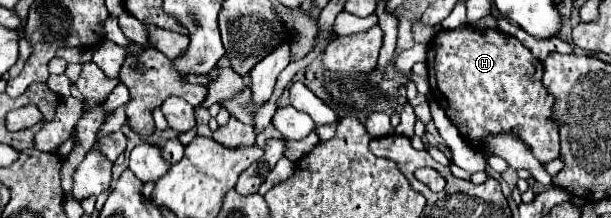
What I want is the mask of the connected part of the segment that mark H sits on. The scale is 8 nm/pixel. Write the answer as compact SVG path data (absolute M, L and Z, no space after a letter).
M460 27L440 31L428 49L428 81L434 99L446 111L472 147L494 133L514 131L530 145L534 157L548 163L560 153L558 127L550 119L554 97L542 85L544 65L532 59L532 53L512 35L502 31L476 31Z

